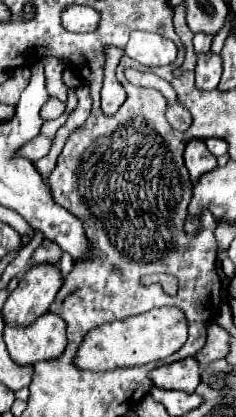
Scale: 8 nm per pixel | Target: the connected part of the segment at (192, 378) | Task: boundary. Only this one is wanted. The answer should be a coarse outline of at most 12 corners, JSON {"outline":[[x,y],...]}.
{"outline":[[194,357],[152,369],[160,389],[194,393],[200,369]]}

